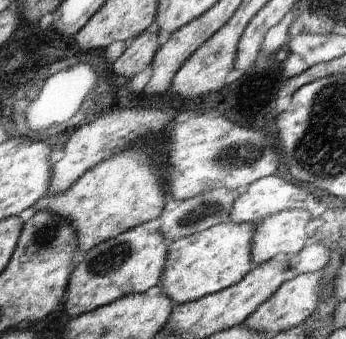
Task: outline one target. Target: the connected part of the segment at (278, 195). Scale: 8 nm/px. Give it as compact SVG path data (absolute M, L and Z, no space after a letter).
M269 175L262 179L252 182L239 195L239 198L233 203L229 219L235 223L260 223L264 218L281 211L290 211L291 209L301 209L310 212L315 223L320 219L321 214L325 212L326 207L323 203L318 202L314 194L305 190L301 185L295 186L288 183L281 177Z

